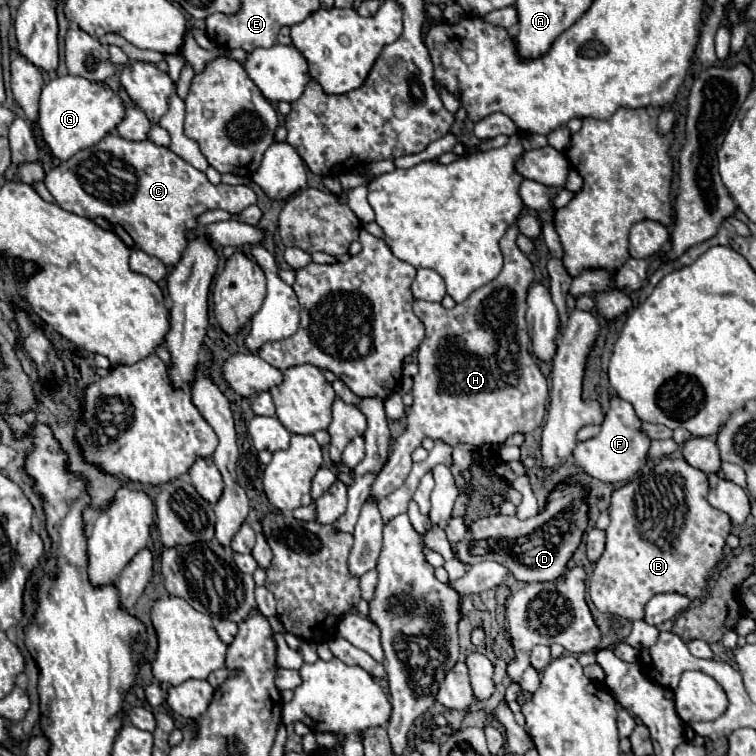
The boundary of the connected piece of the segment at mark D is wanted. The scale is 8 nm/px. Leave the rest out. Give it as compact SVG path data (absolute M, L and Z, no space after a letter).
M560 485L550 497L544 511L538 517L520 521L508 515L492 515L476 519L466 537L456 543L454 551L460 563L474 565L484 559L498 561L510 569L510 573L524 583L556 581L566 573L566 561L580 545L586 529L588 505L584 501L584 489L572 485Z

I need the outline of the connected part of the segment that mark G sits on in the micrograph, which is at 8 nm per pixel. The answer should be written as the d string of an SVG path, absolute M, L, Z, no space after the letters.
M56 77L44 85L38 109L38 127L44 145L58 161L68 161L74 153L96 145L104 135L114 133L124 117L124 105L118 95L106 85L84 77Z

